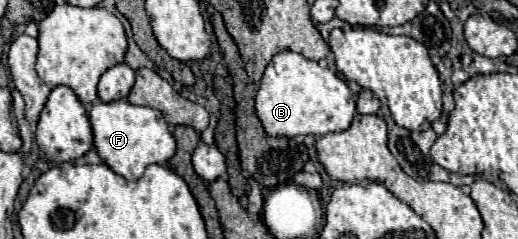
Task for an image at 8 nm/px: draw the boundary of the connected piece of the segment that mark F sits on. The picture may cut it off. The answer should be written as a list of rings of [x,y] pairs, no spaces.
[[[127,100],[95,102],[89,112],[97,154],[105,164],[127,180],[139,180],[147,166],[165,164],[175,154],[175,138],[161,112],[147,106],[135,106]]]

